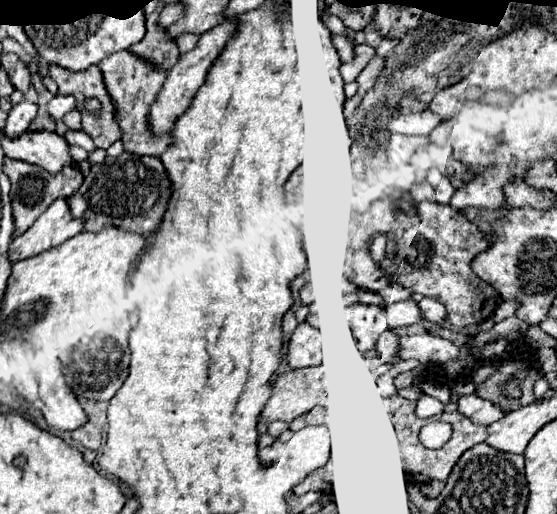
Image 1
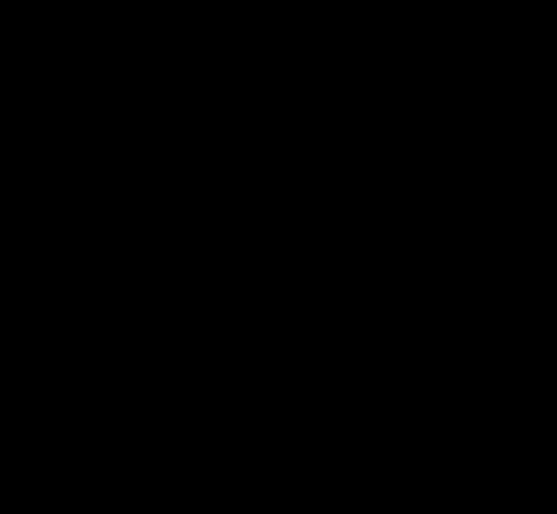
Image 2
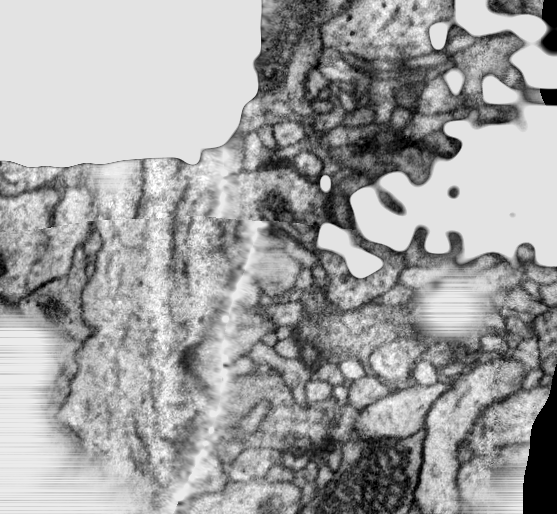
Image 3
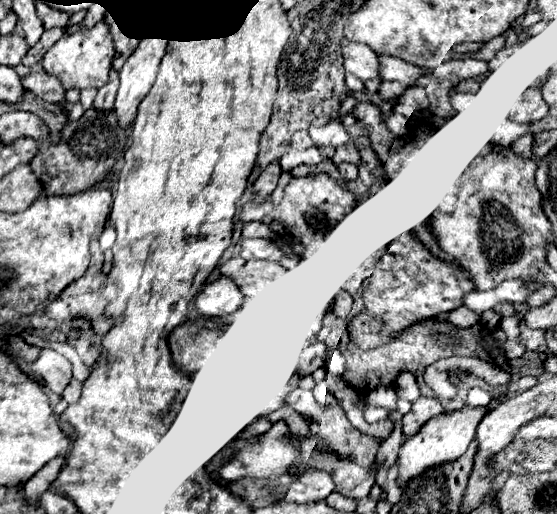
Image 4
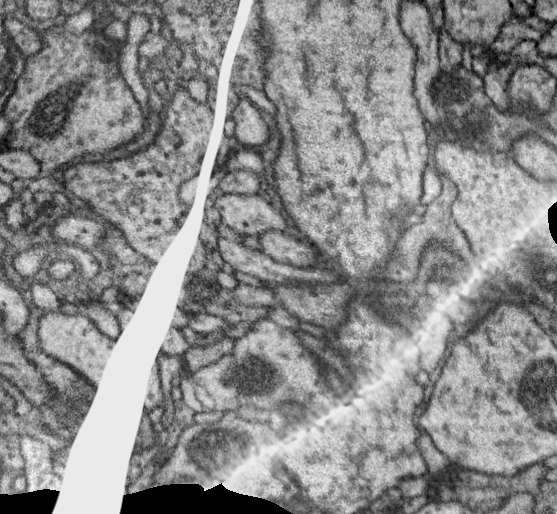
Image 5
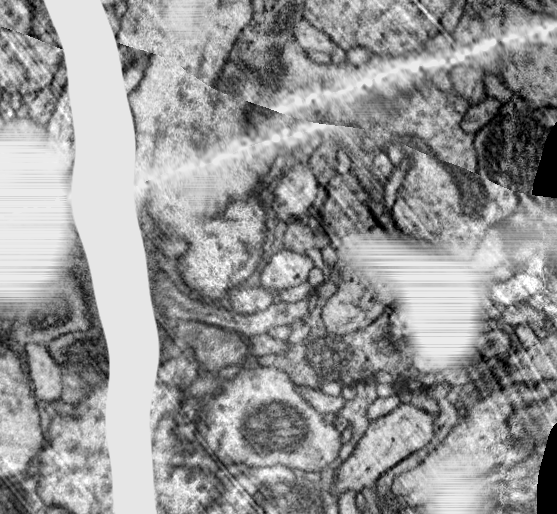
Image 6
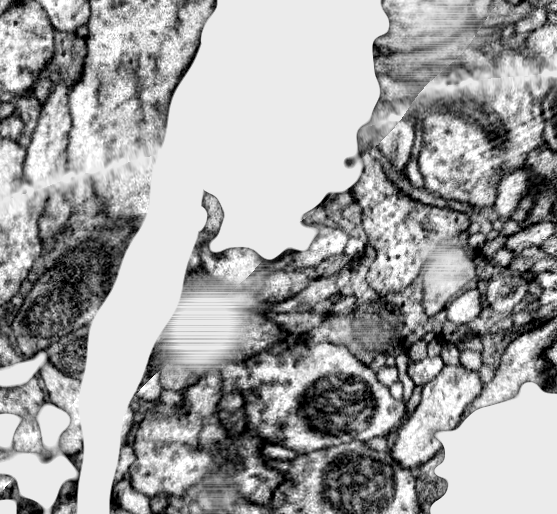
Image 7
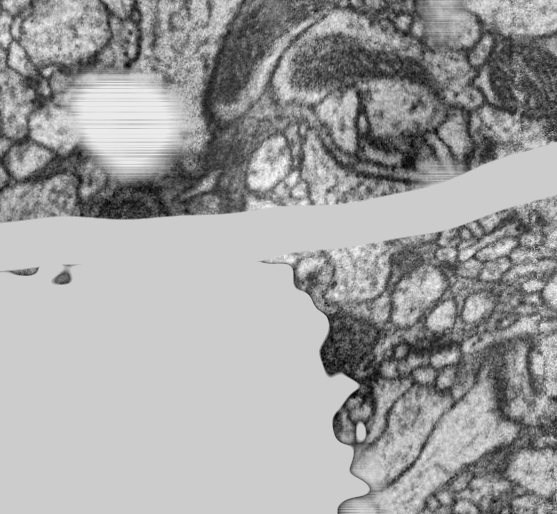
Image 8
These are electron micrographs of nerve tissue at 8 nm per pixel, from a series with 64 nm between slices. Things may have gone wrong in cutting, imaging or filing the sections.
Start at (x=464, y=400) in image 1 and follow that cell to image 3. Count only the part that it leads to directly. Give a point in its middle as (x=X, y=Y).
(x=367, y=390)

